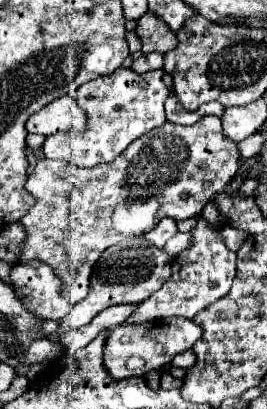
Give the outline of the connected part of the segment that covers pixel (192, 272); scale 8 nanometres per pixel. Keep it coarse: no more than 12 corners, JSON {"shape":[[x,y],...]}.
{"shape":[[198,219],[172,277],[126,319],[192,319],[230,291],[236,253]]}

